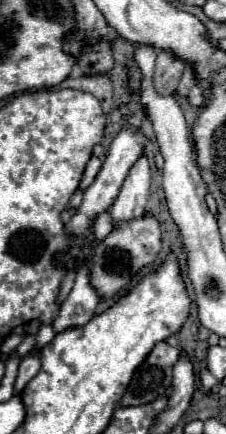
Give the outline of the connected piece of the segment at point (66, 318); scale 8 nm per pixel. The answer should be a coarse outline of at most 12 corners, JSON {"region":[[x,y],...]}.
{"region":[[87,262],[51,324],[55,332],[85,326],[99,296]]}

